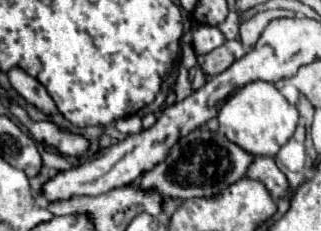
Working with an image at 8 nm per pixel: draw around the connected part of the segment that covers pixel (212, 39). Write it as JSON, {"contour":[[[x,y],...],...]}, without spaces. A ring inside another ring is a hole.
{"contour":[[[201,24],[197,30],[193,30],[193,44],[197,54],[211,52],[213,48],[219,48],[225,40],[225,34],[219,28],[209,28],[209,24]]]}

